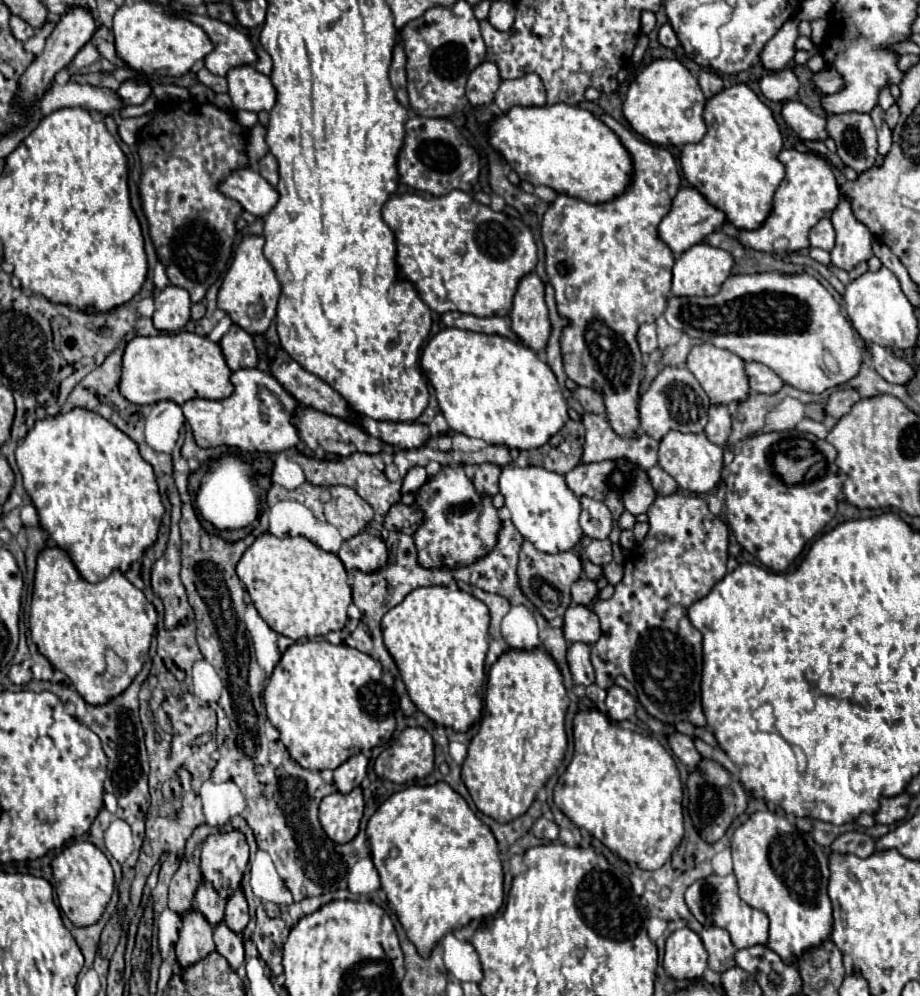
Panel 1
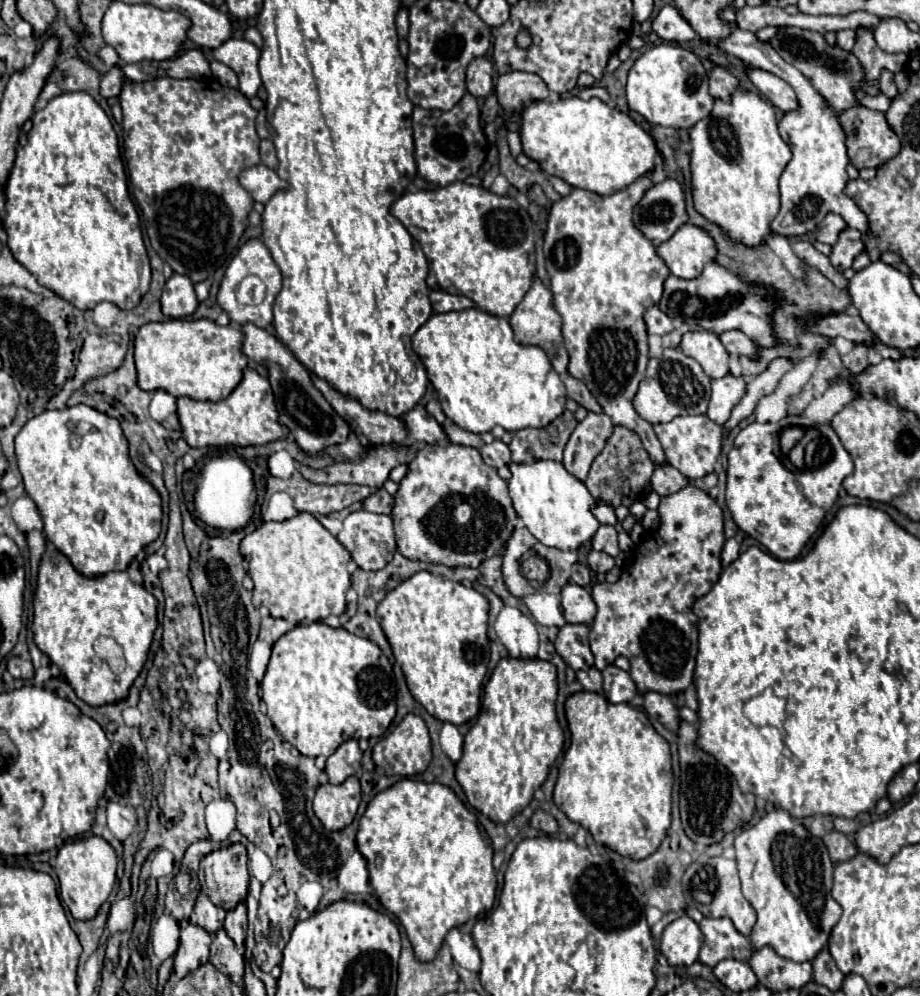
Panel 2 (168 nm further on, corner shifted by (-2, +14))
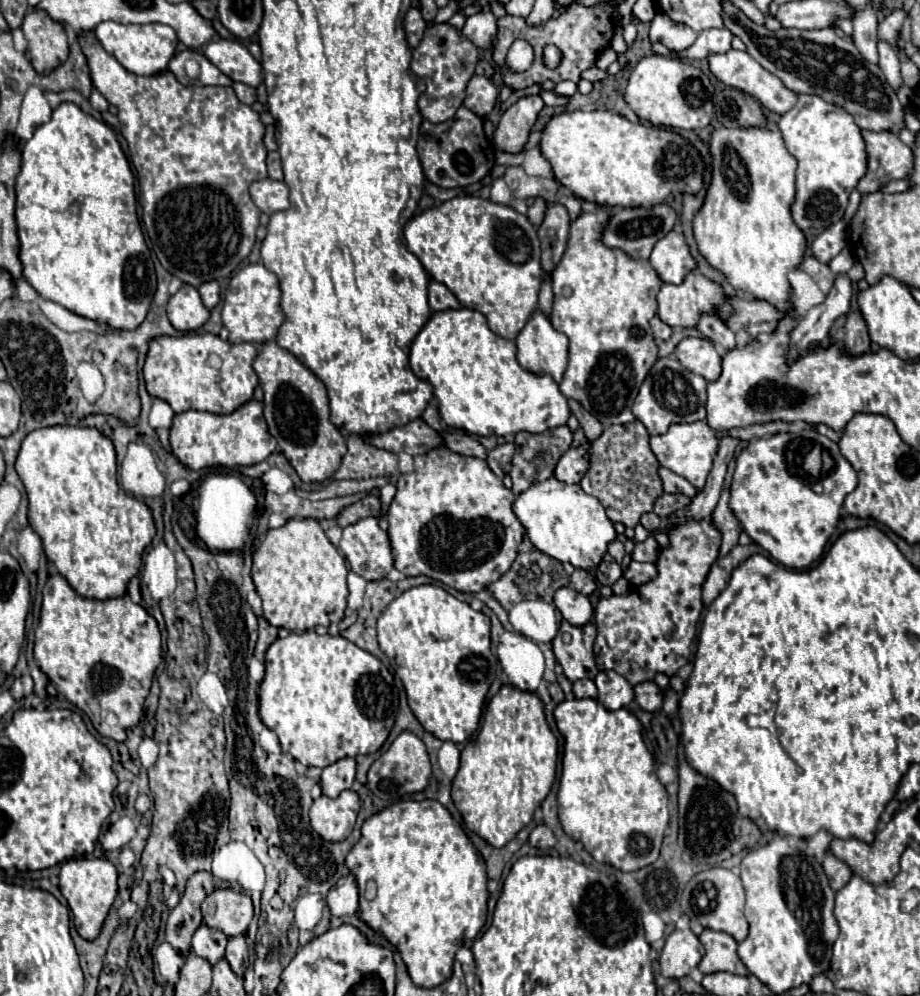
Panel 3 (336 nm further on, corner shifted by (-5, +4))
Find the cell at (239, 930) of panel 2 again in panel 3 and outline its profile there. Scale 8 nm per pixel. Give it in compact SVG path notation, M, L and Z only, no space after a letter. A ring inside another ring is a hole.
M236 936L236 938L228 940L226 960L230 962L230 968L234 970L234 974L244 976L244 972L248 968L248 948L246 948L246 938L244 936Z

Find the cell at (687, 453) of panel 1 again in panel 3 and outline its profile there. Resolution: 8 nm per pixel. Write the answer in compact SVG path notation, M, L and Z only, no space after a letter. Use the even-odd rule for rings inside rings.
M698 420L692 424L674 424L666 434L658 434L650 438L652 452L656 454L658 462L672 470L674 474L686 478L696 490L702 490L706 484L706 476L712 468L712 460L718 450L718 436L716 432L706 424L706 420Z

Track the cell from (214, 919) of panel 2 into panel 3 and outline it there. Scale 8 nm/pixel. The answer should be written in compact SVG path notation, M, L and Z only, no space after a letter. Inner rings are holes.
M202 924L192 938L192 952L198 954L200 958L206 958L212 966L218 962L218 958L224 958L224 948L226 948L226 936L218 930L208 928Z

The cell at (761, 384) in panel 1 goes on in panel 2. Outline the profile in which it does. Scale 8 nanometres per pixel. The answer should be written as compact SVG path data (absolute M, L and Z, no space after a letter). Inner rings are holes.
M731 330L731 332L721 334L719 338L723 346L727 348L727 352L737 354L737 356L747 356L749 360L759 360L759 346L751 338L747 338L743 332Z

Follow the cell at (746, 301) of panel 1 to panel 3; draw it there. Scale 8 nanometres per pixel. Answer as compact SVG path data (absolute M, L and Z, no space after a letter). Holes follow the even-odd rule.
M690 272L690 274L686 274L686 278L682 280L682 284L678 284L678 286L674 286L674 284L662 284L662 286L660 286L660 292L658 292L660 318L662 318L668 326L672 326L672 328L676 328L676 326L678 326L678 328L692 328L692 326L698 324L700 314L704 314L704 312L714 312L714 306L718 306L718 316L720 316L720 318L726 318L726 316L732 312L732 308L730 308L728 302L722 304L724 296L726 296L726 294L724 294L724 290L722 290L718 284L710 282L710 280L704 278L700 272Z

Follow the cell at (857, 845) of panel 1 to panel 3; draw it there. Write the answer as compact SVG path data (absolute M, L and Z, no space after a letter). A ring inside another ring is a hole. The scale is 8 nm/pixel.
M826 852L824 856L824 870L830 880L830 888L834 892L842 890L842 886L846 886L846 882L852 878L852 870L842 860L838 860L832 852Z

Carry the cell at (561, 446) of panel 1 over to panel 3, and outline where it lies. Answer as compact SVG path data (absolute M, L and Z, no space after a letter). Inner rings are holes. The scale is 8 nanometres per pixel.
M568 426L552 428L552 430L546 430L546 432L540 432L540 434L518 432L514 436L514 444L516 444L516 452L514 452L514 460L512 460L510 478L512 478L512 492L514 492L514 496L518 496L530 484L542 482L542 480L546 480L546 478L550 478L554 474L556 462L560 460L560 456L572 444L572 432L570 432Z

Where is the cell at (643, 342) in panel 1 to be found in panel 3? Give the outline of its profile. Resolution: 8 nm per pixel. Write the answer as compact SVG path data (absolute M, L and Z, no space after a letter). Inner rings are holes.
M654 316L654 318L650 320L650 326L652 326L652 332L654 332L654 338L666 340L666 338L670 338L670 334L672 334L672 328L670 328L666 322L662 322L658 316Z

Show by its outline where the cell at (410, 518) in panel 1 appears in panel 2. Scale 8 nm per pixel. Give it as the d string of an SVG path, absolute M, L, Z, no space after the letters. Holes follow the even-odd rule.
M385 488L377 490L373 496L363 500L363 508L369 512L375 512L375 514L387 514L389 516L393 506L395 506L395 498Z

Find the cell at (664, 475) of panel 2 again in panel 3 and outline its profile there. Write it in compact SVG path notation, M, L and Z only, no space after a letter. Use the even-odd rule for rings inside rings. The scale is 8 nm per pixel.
M662 494L654 504L654 514L660 518L668 518L672 512L690 504L690 498L684 494Z

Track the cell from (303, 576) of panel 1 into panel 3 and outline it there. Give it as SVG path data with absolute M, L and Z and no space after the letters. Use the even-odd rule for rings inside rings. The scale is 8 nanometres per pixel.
M292 518L282 528L268 530L264 542L254 550L252 580L262 598L264 618L290 632L340 622L346 610L346 558L326 538L318 520Z

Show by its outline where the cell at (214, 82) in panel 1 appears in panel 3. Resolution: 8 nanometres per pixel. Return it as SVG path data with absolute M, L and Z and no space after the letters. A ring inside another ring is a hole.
M234 82L232 88L234 88L234 92L236 92L236 96L238 96L238 100L240 100L242 104L252 106L252 104L256 102L256 88L246 86L246 84L242 84L242 82Z

